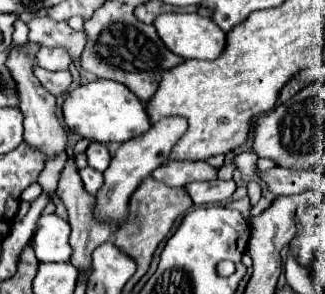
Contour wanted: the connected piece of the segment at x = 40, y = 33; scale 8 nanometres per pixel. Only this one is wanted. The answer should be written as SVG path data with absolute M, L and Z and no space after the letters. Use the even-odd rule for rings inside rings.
M35 17L29 21L29 41L45 47L67 47L75 59L87 45L85 31L73 31L65 21L53 21L49 17Z

